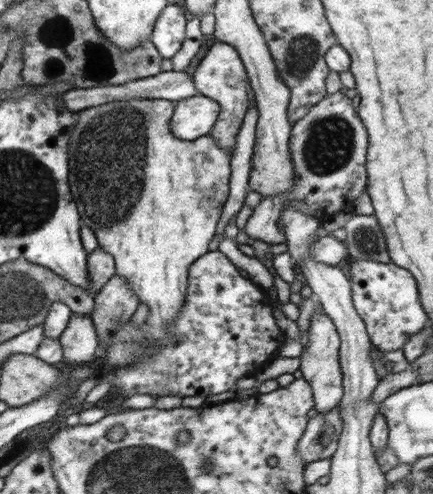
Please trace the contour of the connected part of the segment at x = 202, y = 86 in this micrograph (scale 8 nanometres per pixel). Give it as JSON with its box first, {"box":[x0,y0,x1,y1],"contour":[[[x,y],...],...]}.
{"box":[192,41,249,156],"contour":[[[216,41],[197,66],[192,77],[199,94],[208,96],[221,105],[221,112],[209,135],[220,147],[227,149],[231,156],[232,150],[235,149],[233,146],[236,146],[236,134],[241,128],[244,116],[248,111],[247,106],[249,106],[247,101],[248,76],[237,49],[229,43]]]}

